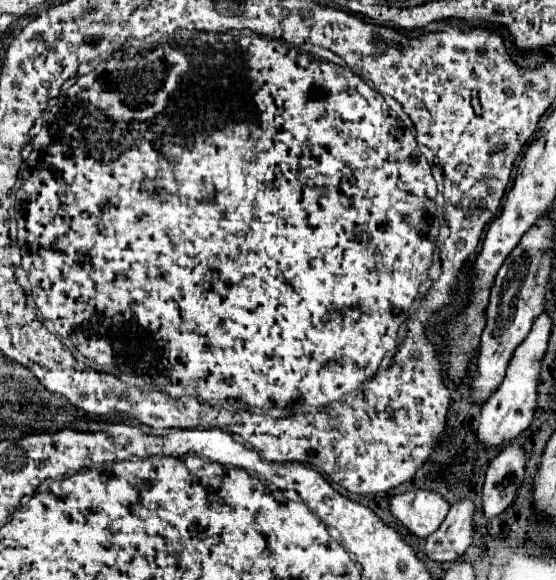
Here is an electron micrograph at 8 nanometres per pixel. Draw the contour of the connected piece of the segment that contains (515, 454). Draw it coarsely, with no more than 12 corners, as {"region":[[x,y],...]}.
{"region":[[506,445],[482,487],[486,517],[508,509],[524,479],[526,451]]}

